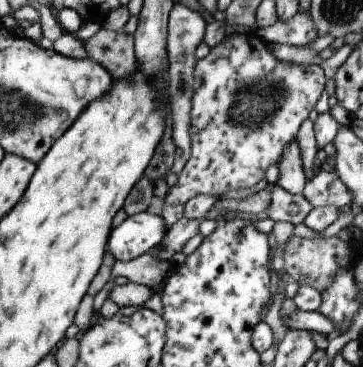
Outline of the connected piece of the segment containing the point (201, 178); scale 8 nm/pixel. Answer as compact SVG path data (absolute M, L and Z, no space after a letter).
M232 33L210 53L196 61L194 90L190 113L191 156L183 167L178 181L170 187L163 203L161 217L168 229L183 217L184 205L197 194L219 199L229 191L248 189L265 177L265 171L278 163L283 147L297 137L299 126L309 117L325 89L323 67L318 61L306 64L283 65L271 54L270 43L255 34Z

